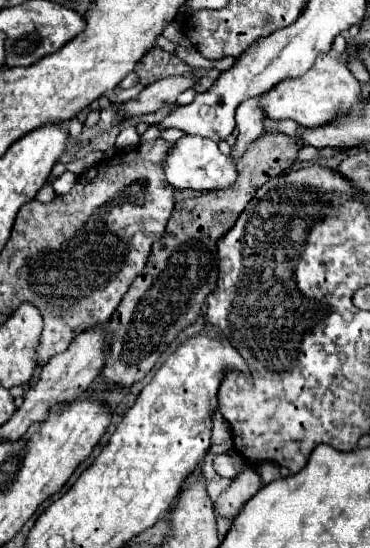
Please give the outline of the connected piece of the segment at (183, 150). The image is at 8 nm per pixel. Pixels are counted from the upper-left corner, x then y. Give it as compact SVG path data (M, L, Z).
M183 136L181 140L175 142L171 148L171 156L165 160L165 176L171 186L183 190L199 190L199 192L209 192L209 190L223 190L227 186L233 186L237 180L237 166L235 162L221 154L217 142L201 136Z

